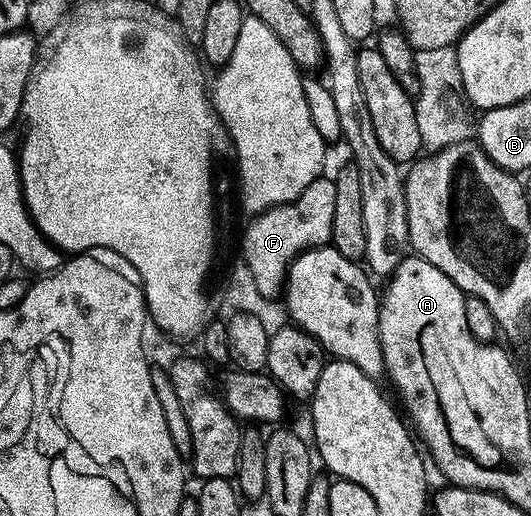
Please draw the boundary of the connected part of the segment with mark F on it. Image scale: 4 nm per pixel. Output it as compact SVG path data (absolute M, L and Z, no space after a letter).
M320 178L305 186L301 195L288 204L266 208L250 217L251 225L243 232L241 260L248 264L264 298L274 301L284 291L287 272L301 253L326 245L333 230L333 205L337 190L331 178Z

